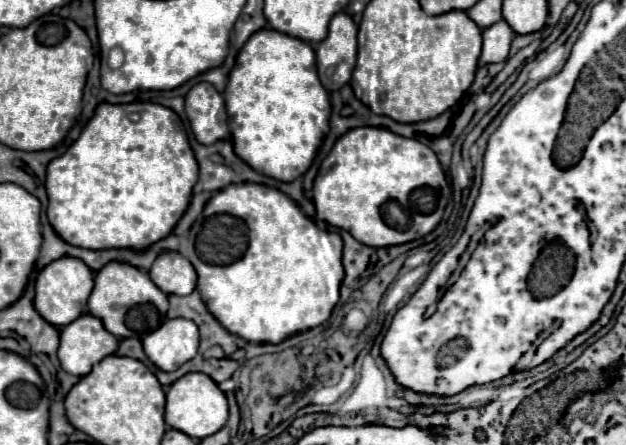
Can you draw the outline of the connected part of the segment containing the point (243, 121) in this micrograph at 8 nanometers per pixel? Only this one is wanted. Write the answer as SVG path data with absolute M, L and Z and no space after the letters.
M263 28L245 42L245 46L237 54L235 64L237 66L231 70L227 88L223 92L235 154L253 170L263 172L265 176L271 176L275 180L293 182L295 178L301 178L309 170L323 136L329 132L331 114L329 94L321 86L317 76L313 48L299 38L277 32L273 28Z

